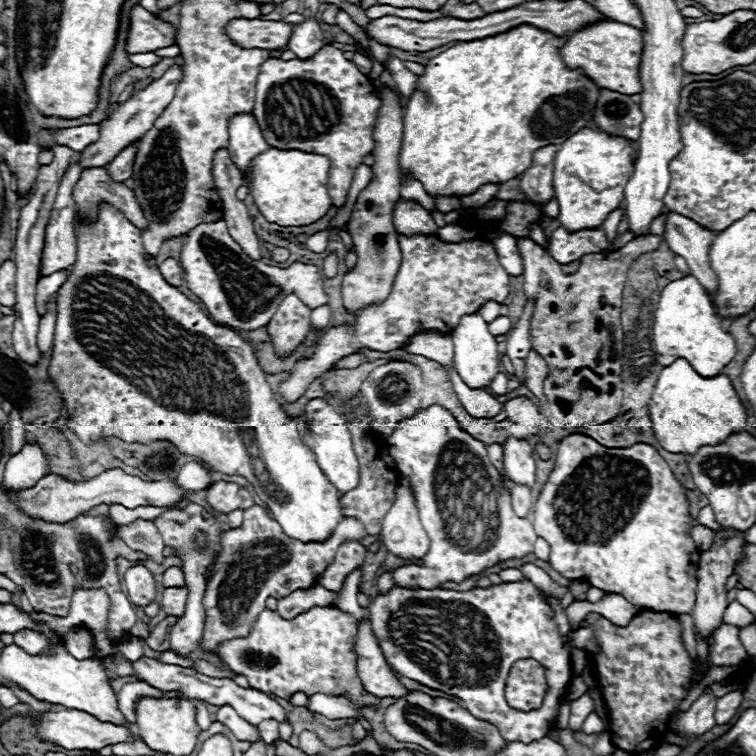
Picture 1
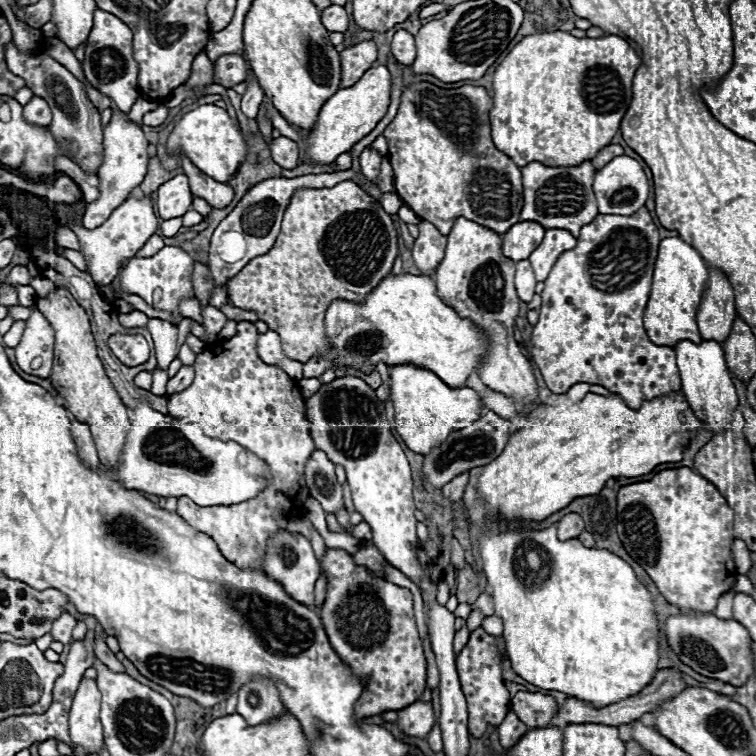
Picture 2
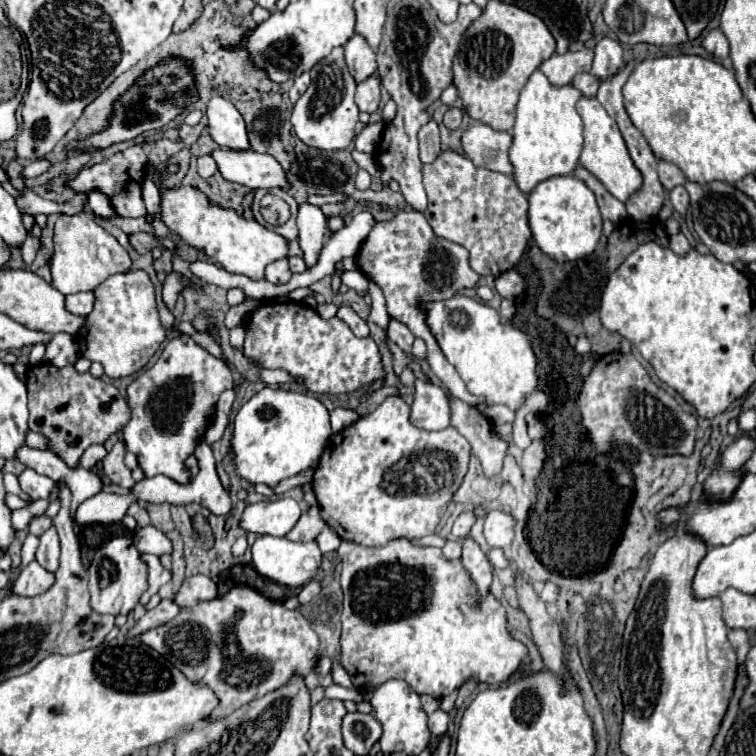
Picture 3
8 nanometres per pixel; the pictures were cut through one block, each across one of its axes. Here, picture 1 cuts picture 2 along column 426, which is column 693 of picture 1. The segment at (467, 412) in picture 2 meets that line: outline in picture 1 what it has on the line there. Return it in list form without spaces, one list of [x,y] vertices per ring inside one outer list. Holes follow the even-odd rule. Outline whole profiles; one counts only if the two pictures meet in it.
[[[682,358],[658,374],[648,404],[648,414],[654,438],[664,450],[674,454],[694,454],[694,450],[700,446],[720,444],[730,434],[738,432],[748,418],[746,408],[736,396],[728,376],[718,374],[714,378],[704,378]]]

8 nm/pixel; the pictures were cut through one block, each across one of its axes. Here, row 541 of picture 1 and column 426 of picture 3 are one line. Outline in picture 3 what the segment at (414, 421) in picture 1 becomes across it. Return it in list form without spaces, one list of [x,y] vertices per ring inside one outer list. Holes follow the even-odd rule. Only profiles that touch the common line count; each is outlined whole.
[[[388,396],[372,414],[358,418],[358,422],[354,422],[352,426],[348,426],[346,430],[342,430],[340,434],[334,434],[324,450],[324,454],[320,456],[320,462],[314,470],[314,478],[312,478],[312,488],[314,494],[318,498],[318,506],[320,506],[320,516],[324,518],[324,522],[328,526],[332,526],[340,538],[362,544],[362,546],[386,546],[390,540],[394,538],[406,538],[406,540],[416,540],[416,538],[424,538],[436,532],[448,504],[454,498],[454,492],[460,488],[466,472],[468,472],[468,460],[470,460],[470,444],[468,440],[452,426],[438,430],[438,432],[426,432],[422,428],[416,428],[410,424],[410,420],[406,418],[410,414],[410,408],[406,408],[406,402],[400,396]]]

